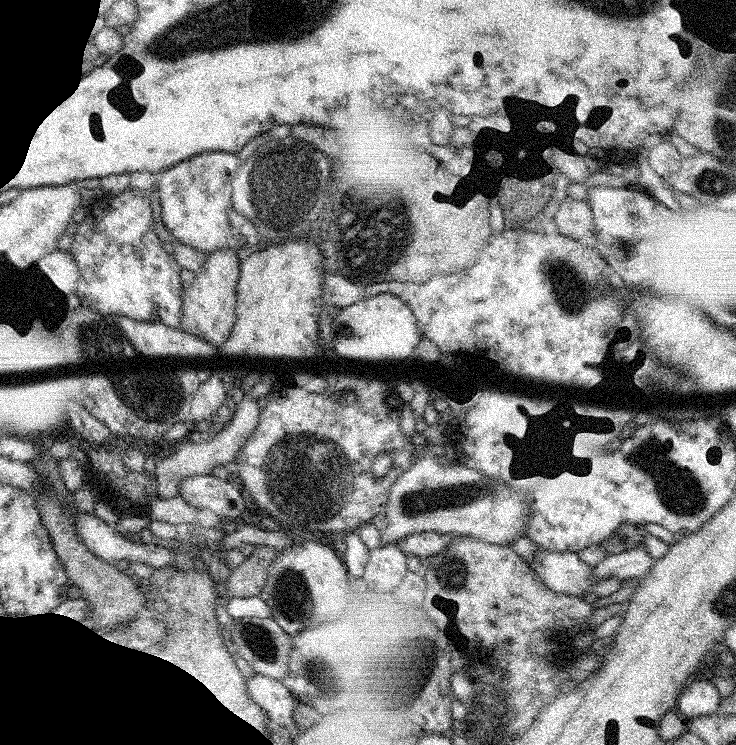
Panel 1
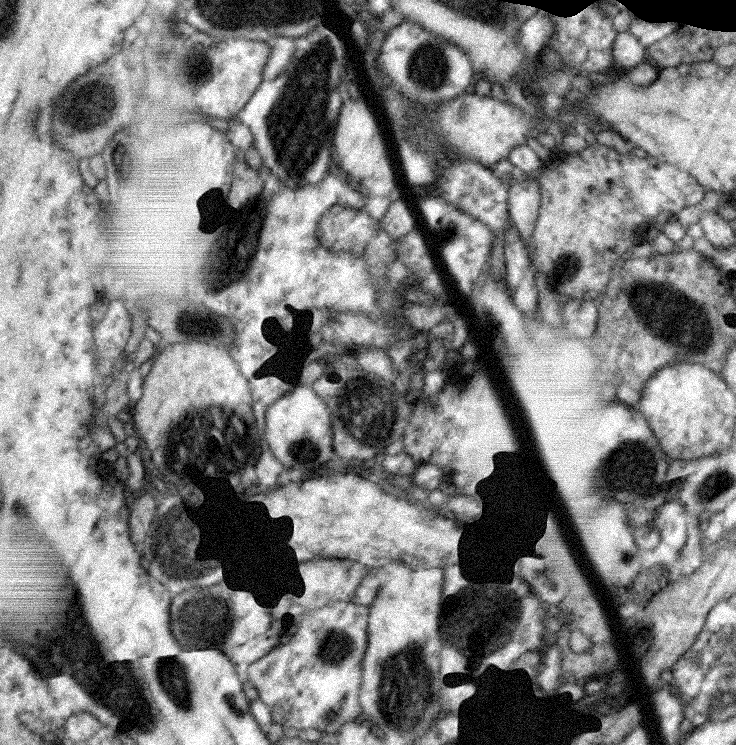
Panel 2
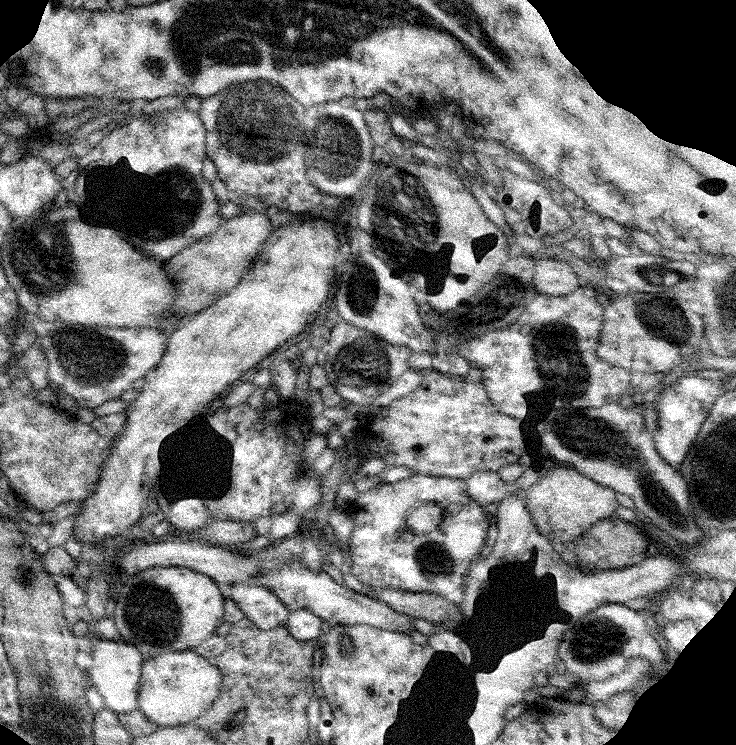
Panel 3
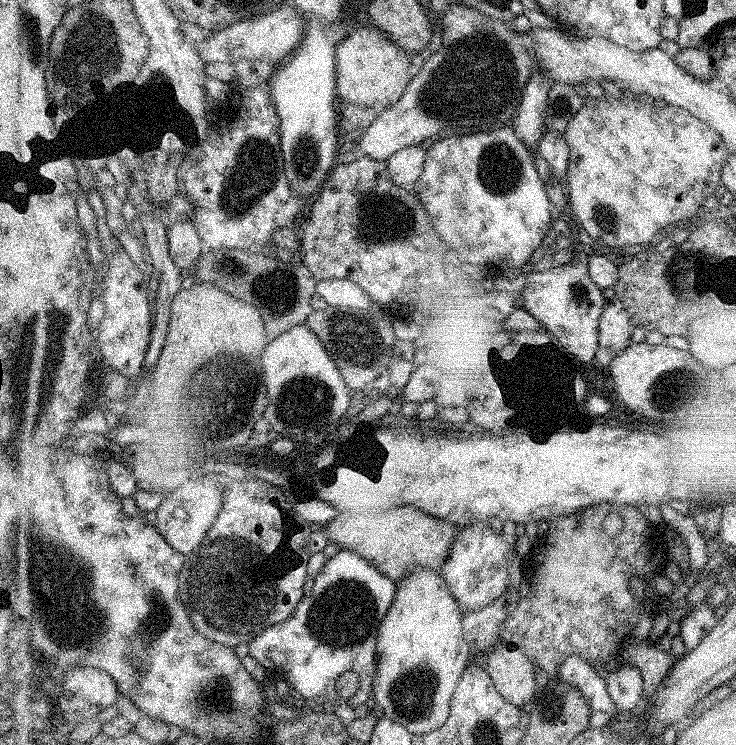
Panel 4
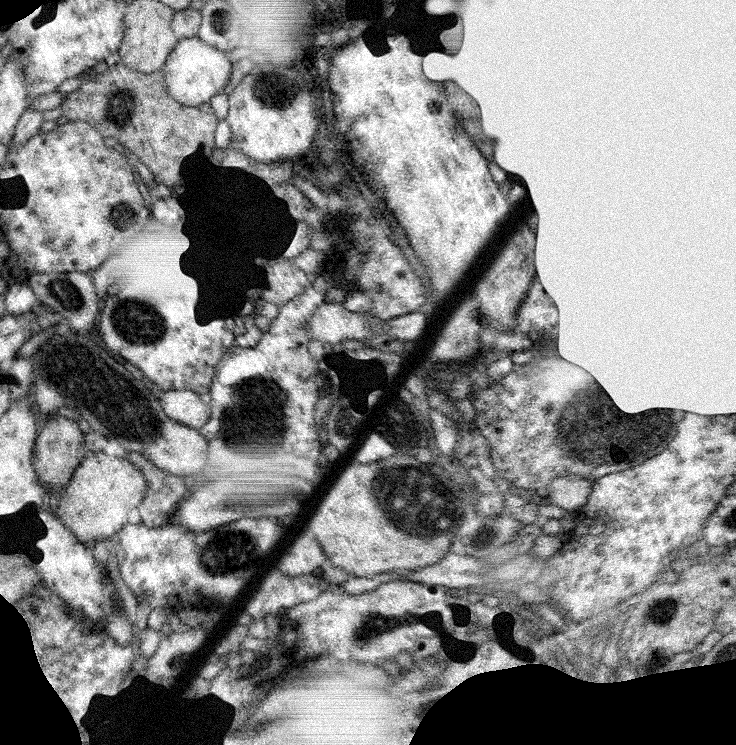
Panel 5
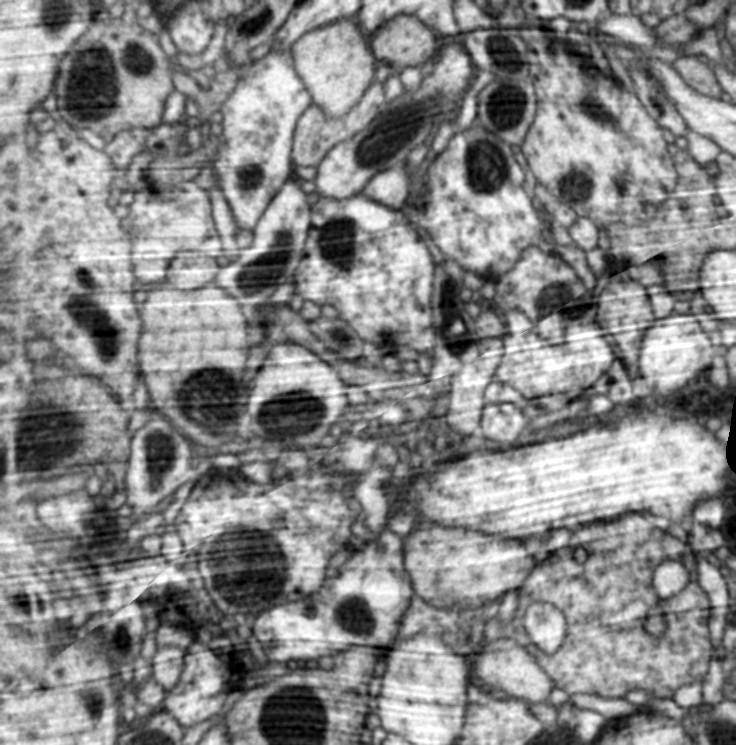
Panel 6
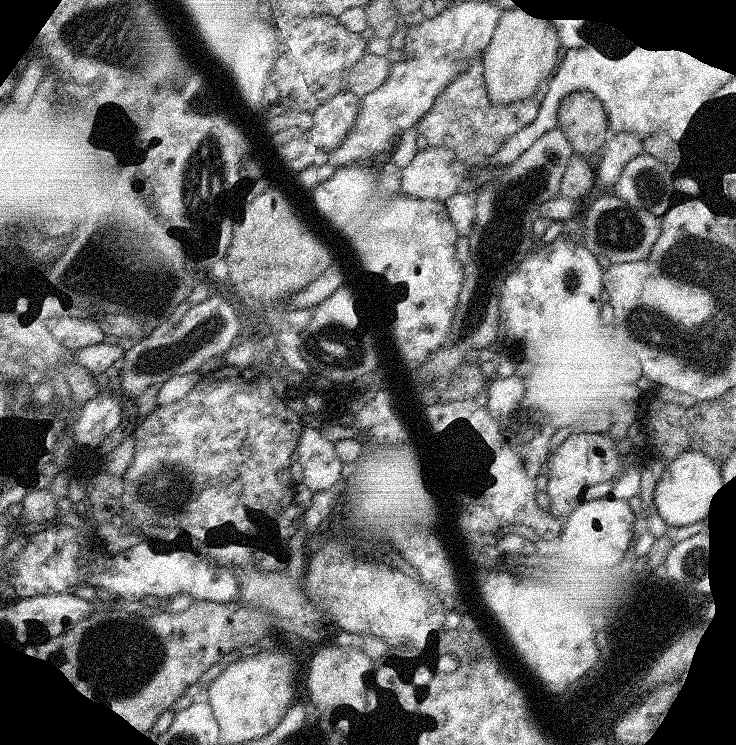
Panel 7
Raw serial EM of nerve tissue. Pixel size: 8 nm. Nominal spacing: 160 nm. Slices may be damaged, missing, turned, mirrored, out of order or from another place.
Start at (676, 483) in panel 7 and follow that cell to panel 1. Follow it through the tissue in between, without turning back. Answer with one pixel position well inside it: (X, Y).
(326, 667)

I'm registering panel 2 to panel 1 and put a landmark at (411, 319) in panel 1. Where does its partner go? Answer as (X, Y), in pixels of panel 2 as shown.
(282, 399)

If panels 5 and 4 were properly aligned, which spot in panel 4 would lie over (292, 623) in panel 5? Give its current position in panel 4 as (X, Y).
(131, 231)

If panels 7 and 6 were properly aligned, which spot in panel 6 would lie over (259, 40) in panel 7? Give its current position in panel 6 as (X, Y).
(88, 130)

